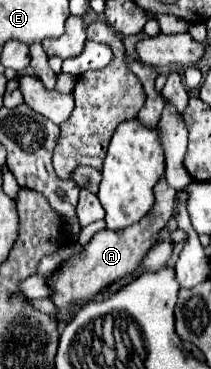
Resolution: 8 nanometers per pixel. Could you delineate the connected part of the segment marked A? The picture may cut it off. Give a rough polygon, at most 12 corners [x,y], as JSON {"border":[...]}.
{"border":[[166,179],[154,205],[122,231],[98,231],[54,273],[58,319],[70,303],[138,269],[168,223],[176,191]]}

